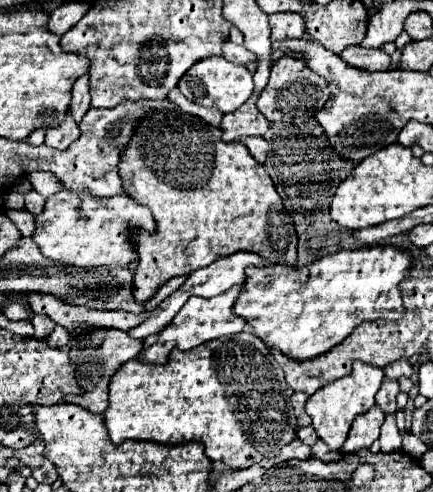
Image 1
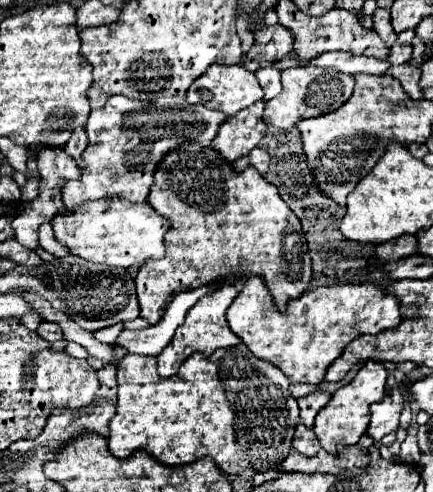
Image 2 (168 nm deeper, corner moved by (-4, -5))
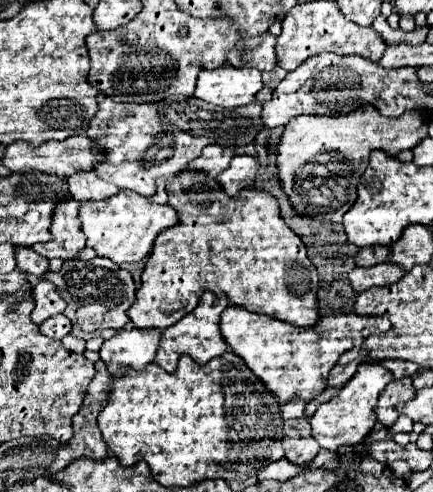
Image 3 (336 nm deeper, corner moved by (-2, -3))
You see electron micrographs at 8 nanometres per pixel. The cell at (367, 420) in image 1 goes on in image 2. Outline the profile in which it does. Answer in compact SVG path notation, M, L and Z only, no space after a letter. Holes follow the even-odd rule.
M391 387L383 401L371 405L371 425L367 429L367 435L375 441L381 441L387 433L397 431L399 427L399 415L403 411L403 395L399 387ZM397 397L397 399L391 399Z

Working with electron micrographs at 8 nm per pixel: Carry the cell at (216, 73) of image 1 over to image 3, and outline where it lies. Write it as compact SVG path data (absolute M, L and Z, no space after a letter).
M223 65L219 69L203 69L199 73L195 95L213 105L233 109L245 103L253 103L261 87L263 81L259 71Z

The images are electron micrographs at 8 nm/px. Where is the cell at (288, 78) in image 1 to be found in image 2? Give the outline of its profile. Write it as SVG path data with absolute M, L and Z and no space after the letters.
M299 65L293 69L285 69L281 73L281 83L283 83L281 95L267 101L265 113L263 113L263 121L275 129L289 129L297 125L301 119L317 117L317 115L339 109L351 97L353 87L355 87L353 75L339 73L333 69L313 67L313 65L305 65L305 67Z

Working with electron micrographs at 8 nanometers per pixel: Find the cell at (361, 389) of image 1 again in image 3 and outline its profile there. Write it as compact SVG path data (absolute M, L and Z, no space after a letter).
M361 363L357 367L357 373L351 377L349 383L345 383L339 395L335 395L327 403L321 403L315 415L309 419L313 427L313 437L317 439L317 443L329 451L337 451L339 445L361 443L377 421L373 409L377 405L379 393L385 389L389 381L393 381L393 375L381 363Z

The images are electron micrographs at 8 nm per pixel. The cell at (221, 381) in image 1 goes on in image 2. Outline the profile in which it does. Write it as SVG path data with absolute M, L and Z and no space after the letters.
M39 295L23 297L45 321L59 323L65 333L67 341L83 345L89 355L101 359L103 363L117 365L117 383L119 383L119 401L117 413L109 421L109 451L119 457L127 459L133 455L135 449L149 451L159 463L169 467L189 465L201 457L211 457L217 467L221 467L227 475L243 475L243 473L263 473L271 467L285 461L291 451L291 441L295 433L295 425L299 421L299 407L297 401L289 393L289 379L271 363L253 357L243 343L231 349L219 349L211 357L201 357L195 353L183 361L177 375L165 379L157 373L155 357L141 357L141 355L125 355L121 359L115 357L111 345L97 341L89 331L75 325L75 321L67 319L63 313L51 307L51 303Z

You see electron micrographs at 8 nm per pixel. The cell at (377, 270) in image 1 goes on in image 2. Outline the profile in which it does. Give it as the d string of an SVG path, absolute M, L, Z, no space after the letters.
M249 277L227 309L227 323L255 357L271 361L295 383L319 385L325 379L327 367L343 353L347 343L359 335L377 335L397 327L401 315L397 297L387 295L375 283L317 287L291 301L287 313L279 313L265 281L261 277Z

